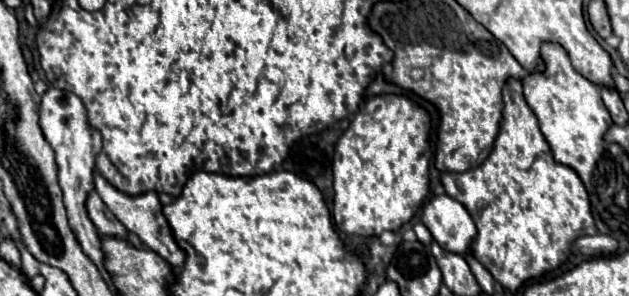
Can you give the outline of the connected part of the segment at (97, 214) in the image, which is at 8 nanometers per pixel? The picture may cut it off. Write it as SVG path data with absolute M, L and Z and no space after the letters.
M92 190L86 198L86 210L90 220L94 222L94 226L100 230L100 234L106 236L118 236L118 238L126 238L126 228L116 220L116 216L104 206L104 202L100 200L100 196Z

